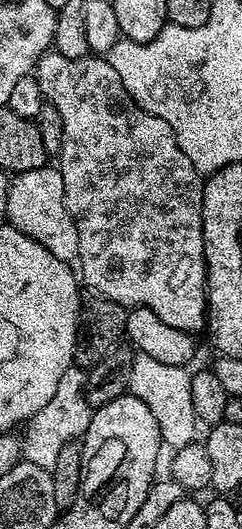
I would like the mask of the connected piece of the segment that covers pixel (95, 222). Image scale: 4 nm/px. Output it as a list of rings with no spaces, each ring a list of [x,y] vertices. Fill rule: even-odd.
[[[54,51],[54,52],[53,52],[53,53],[52,53],[52,56],[51,56],[51,58],[52,58],[52,59],[53,59],[53,69],[51,69],[51,70],[50,70],[50,72],[49,72],[49,76],[44,76],[44,75],[42,75],[42,76],[41,76],[41,77],[40,77],[40,81],[41,81],[41,89],[42,89],[42,90],[43,90],[43,94],[44,94],[44,95],[45,95],[45,98],[46,98],[46,101],[49,101],[49,102],[50,102],[50,103],[52,103],[52,104],[54,104],[54,105],[55,105],[55,107],[57,107],[57,108],[58,108],[58,110],[59,110],[59,114],[61,114],[61,115],[62,115],[62,120],[63,120],[63,138],[62,138],[62,146],[61,146],[61,148],[60,148],[60,151],[59,151],[59,158],[61,158],[61,160],[62,160],[62,164],[61,164],[61,163],[60,163],[60,164],[59,164],[59,168],[60,168],[60,171],[61,171],[61,174],[62,174],[62,178],[63,178],[63,179],[65,179],[65,181],[64,181],[64,182],[63,182],[63,190],[64,190],[64,191],[65,191],[65,192],[66,192],[66,193],[67,193],[67,195],[68,195],[68,200],[67,200],[67,202],[66,202],[66,208],[67,208],[67,210],[68,210],[68,211],[69,211],[69,212],[70,212],[70,214],[71,214],[71,215],[72,215],[72,216],[73,216],[73,220],[74,220],[74,222],[75,222],[75,226],[77,226],[77,227],[78,227],[78,234],[79,234],[79,246],[78,246],[78,254],[77,254],[77,257],[76,257],[76,259],[77,259],[77,260],[78,260],[78,261],[79,261],[79,263],[80,263],[80,262],[81,262],[81,272],[80,272],[80,268],[79,268],[79,276],[80,276],[80,279],[81,279],[81,280],[82,280],[82,281],[84,281],[84,283],[85,283],[85,280],[86,280],[86,282],[87,282],[87,283],[89,283],[89,284],[90,284],[90,286],[91,286],[91,287],[93,287],[93,290],[95,290],[95,292],[96,292],[96,295],[99,295],[99,296],[105,296],[105,297],[107,297],[107,298],[108,298],[108,300],[113,300],[113,301],[114,301],[114,302],[116,302],[116,304],[119,304],[119,305],[121,305],[121,307],[122,307],[122,308],[124,308],[124,309],[126,309],[126,310],[132,310],[132,308],[141,308],[141,309],[140,309],[140,310],[148,310],[148,311],[151,311],[151,312],[154,312],[154,313],[155,313],[155,314],[159,314],[159,318],[163,318],[163,322],[167,322],[167,326],[175,326],[175,327],[176,327],[176,328],[178,328],[178,329],[179,329],[179,330],[183,330],[183,331],[184,331],[184,332],[188,332],[188,333],[190,333],[190,334],[198,334],[198,333],[197,333],[197,332],[201,332],[201,333],[204,333],[204,332],[205,332],[205,331],[206,331],[206,328],[207,328],[207,277],[206,277],[206,275],[205,275],[205,257],[206,257],[206,255],[205,255],[205,239],[204,239],[204,238],[203,238],[203,202],[204,202],[204,188],[205,188],[205,185],[204,185],[204,183],[203,183],[203,176],[202,176],[202,173],[200,173],[200,172],[198,172],[198,171],[197,171],[197,168],[196,168],[196,166],[194,166],[194,165],[193,165],[193,163],[192,163],[192,162],[191,162],[191,158],[187,158],[187,154],[183,154],[183,150],[182,150],[182,149],[181,149],[181,147],[180,147],[180,146],[179,146],[179,145],[177,145],[177,139],[176,139],[176,138],[175,138],[175,134],[174,134],[174,133],[173,133],[173,131],[172,131],[172,130],[171,130],[171,126],[167,126],[167,122],[166,122],[166,121],[165,121],[165,120],[164,120],[164,119],[163,119],[163,118],[159,118],[159,117],[158,117],[158,116],[156,116],[156,115],[155,115],[155,114],[151,114],[151,113],[150,113],[150,112],[148,112],[148,111],[147,111],[147,110],[143,110],[143,109],[142,109],[142,108],[141,108],[141,107],[139,107],[139,106],[138,106],[138,105],[137,105],[137,104],[136,104],[136,103],[135,103],[135,102],[134,102],[134,101],[133,101],[133,95],[131,95],[131,93],[130,93],[130,92],[129,92],[129,91],[128,91],[128,90],[127,90],[127,89],[126,89],[126,88],[125,88],[125,87],[124,87],[124,86],[123,86],[123,82],[122,82],[122,81],[121,81],[121,79],[119,79],[119,74],[115,74],[115,66],[111,66],[111,65],[110,65],[110,64],[109,64],[109,62],[108,62],[108,59],[105,59],[105,58],[102,58],[102,57],[101,57],[101,56],[100,56],[100,55],[97,55],[97,54],[93,54],[93,55],[90,55],[90,56],[89,56],[89,57],[88,57],[88,58],[63,58],[63,54],[59,54],[59,53],[58,53],[58,52],[56,52],[56,51]]]

